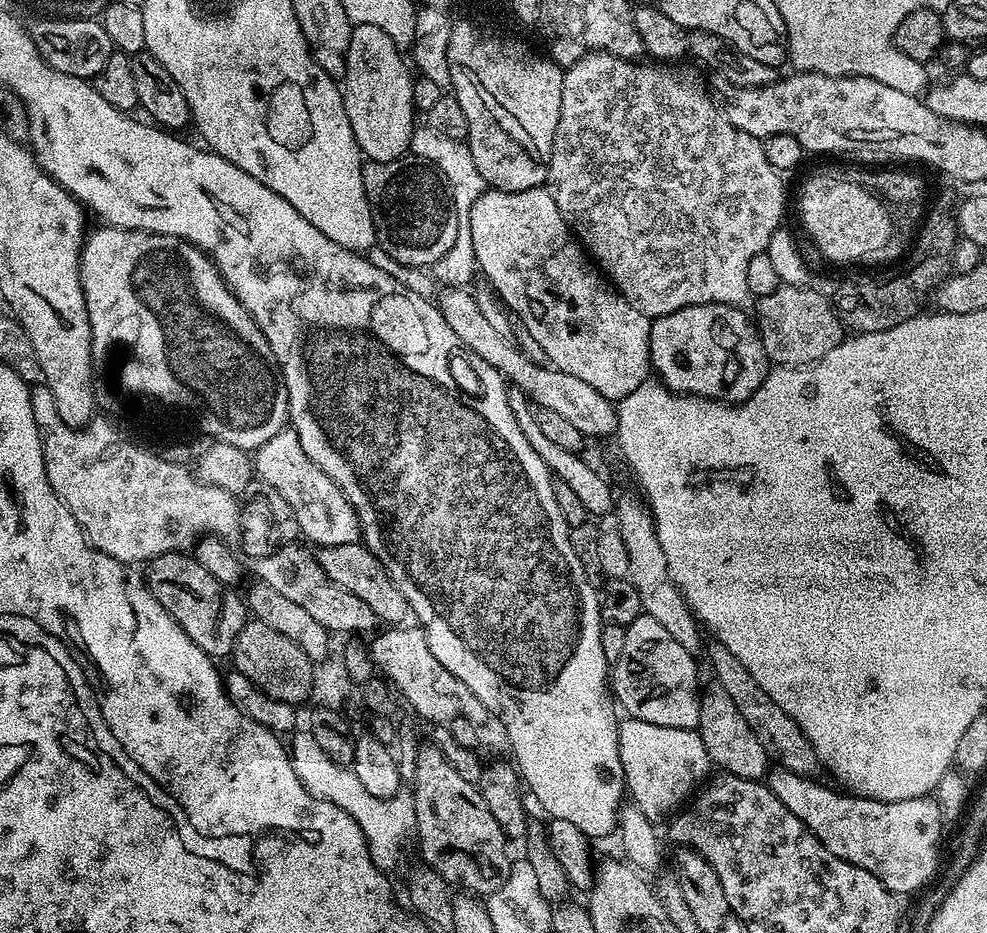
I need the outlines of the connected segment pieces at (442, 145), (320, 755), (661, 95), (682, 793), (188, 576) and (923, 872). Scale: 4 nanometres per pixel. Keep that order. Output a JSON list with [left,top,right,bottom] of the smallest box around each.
[[409,124,487,287],[290,732,416,866],[548,50,785,318],[619,718,710,822],[146,551,246,657],[766,766,942,894]]

